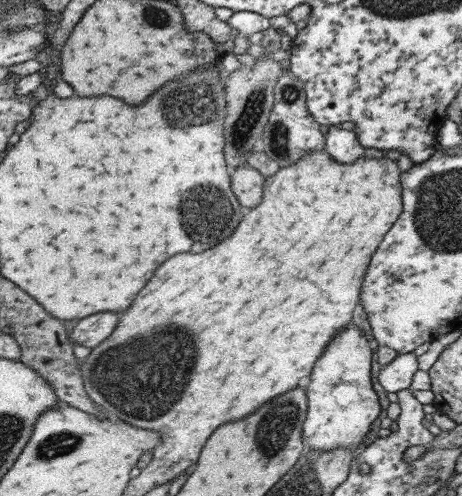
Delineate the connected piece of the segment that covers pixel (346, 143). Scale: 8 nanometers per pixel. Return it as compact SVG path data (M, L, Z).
M329 125L328 134L325 137L325 151L335 161L350 164L364 155L364 149L354 131Z

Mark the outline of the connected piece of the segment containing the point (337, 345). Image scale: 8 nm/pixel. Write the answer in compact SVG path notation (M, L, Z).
M353 323L346 325L325 348L314 363L305 382L308 400L307 415L302 429L305 450L335 450L356 448L370 432L372 422L382 408L370 380L372 348L366 334Z

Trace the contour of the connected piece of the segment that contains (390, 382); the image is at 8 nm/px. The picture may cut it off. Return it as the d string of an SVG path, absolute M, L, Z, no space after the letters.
M399 353L392 362L382 367L379 372L378 382L388 393L398 393L410 386L412 376L417 370L418 361L415 353Z

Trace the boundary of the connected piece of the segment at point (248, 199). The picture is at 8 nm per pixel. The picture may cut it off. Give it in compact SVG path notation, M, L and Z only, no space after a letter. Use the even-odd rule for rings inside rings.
M238 167L232 172L231 189L243 207L250 209L262 200L265 179L253 167Z

